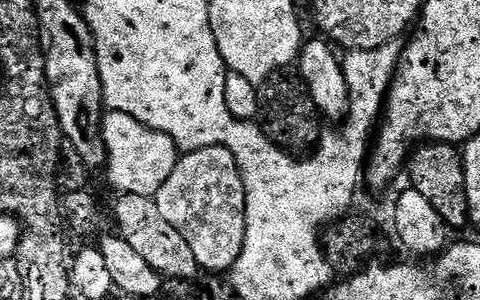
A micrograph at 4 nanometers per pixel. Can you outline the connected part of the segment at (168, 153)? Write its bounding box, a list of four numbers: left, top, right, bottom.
[101,111,180,197]

